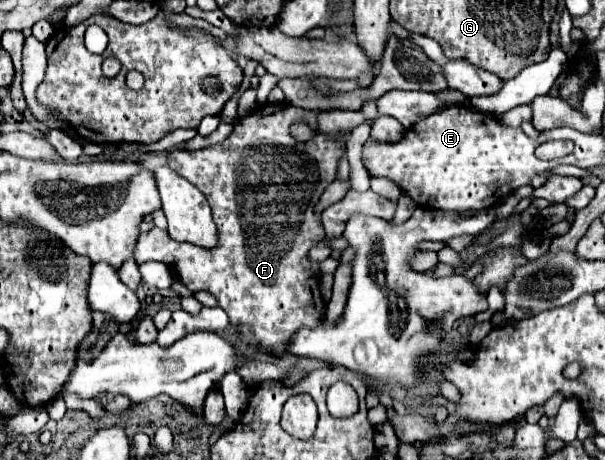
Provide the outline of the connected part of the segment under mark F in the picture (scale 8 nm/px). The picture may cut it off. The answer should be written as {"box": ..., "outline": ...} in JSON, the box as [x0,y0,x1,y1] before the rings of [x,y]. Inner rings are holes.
{"box":[134,103,342,357],"outline":[[[286,103],[264,105],[262,111],[254,111],[248,117],[236,121],[234,131],[224,143],[210,145],[198,151],[176,149],[168,153],[168,167],[178,175],[186,177],[192,185],[206,193],[212,207],[214,221],[218,225],[218,245],[212,249],[194,247],[188,243],[178,243],[168,237],[160,227],[152,227],[148,233],[140,233],[134,247],[134,261],[140,265],[144,261],[162,261],[174,267],[180,281],[190,291],[210,291],[218,305],[228,313],[232,327],[248,325],[250,337],[258,349],[282,357],[288,351],[292,337],[302,329],[316,329],[324,319],[324,301],[320,297],[320,271],[318,263],[308,261],[306,251],[322,241],[324,229],[320,219],[314,217],[314,203],[322,195],[328,183],[336,179],[336,163],[342,157],[342,145],[326,135],[314,135],[310,141],[300,143],[292,137],[290,127],[296,121],[316,127],[316,113],[304,111]],[[250,181],[282,181],[272,185],[254,185]]]}

